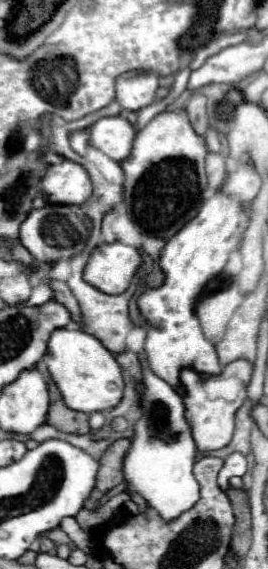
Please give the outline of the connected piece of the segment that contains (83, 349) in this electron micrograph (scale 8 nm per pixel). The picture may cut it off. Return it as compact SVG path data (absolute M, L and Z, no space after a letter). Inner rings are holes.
M58 328L52 332L48 340L48 350L44 354L46 368L56 382L64 402L68 408L78 412L102 412L114 408L122 400L124 380L120 366L116 364L114 356L96 340L92 334L80 328Z

